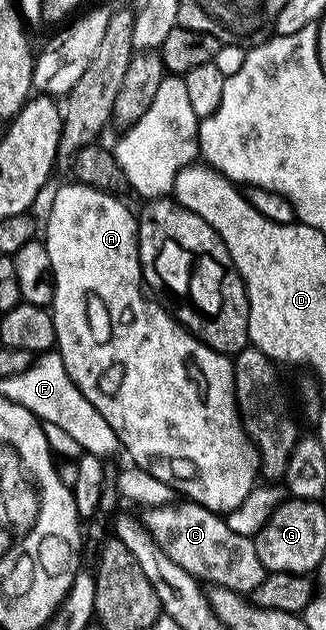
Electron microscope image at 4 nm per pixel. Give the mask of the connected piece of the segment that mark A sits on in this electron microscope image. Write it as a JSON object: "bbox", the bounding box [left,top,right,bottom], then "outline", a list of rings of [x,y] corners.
{"bbox":[42,181,244,501],"outline":[[[68,181],[65,187],[56,191],[52,199],[52,208],[48,211],[48,228],[42,232],[42,238],[46,249],[50,253],[50,265],[52,266],[52,278],[56,281],[54,297],[50,304],[52,320],[54,321],[54,333],[56,334],[55,350],[62,357],[66,365],[66,373],[74,381],[74,385],[106,417],[110,429],[118,437],[121,448],[126,452],[133,464],[140,468],[150,469],[153,477],[158,481],[171,484],[181,496],[192,501],[204,501],[215,497],[219,491],[232,491],[239,481],[240,475],[232,471],[236,459],[232,456],[230,448],[224,444],[220,435],[244,435],[244,426],[240,424],[240,410],[236,408],[236,386],[234,385],[233,360],[227,355],[210,349],[202,341],[198,341],[180,323],[172,318],[171,314],[155,298],[150,297],[146,290],[144,275],[140,271],[140,254],[138,253],[138,241],[136,240],[137,216],[115,194],[99,191],[88,187],[84,183]]]}

